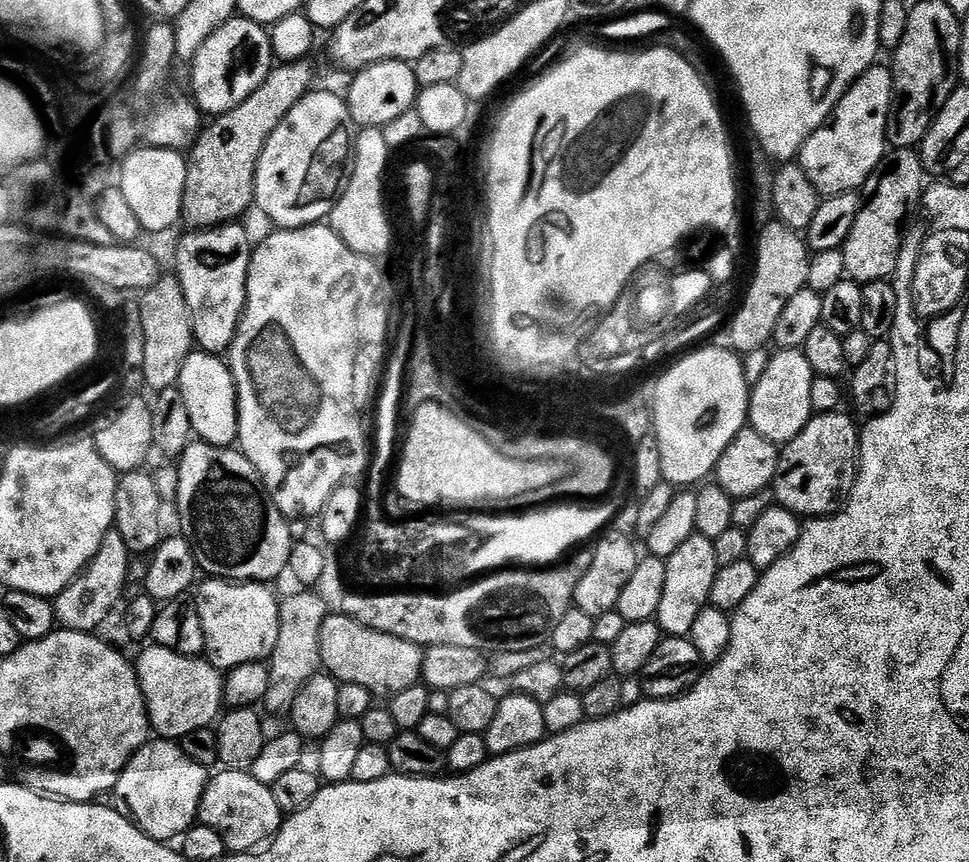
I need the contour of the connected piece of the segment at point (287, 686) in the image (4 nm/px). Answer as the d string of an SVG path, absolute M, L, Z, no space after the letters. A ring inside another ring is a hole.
M312 592L294 594L279 601L279 626L273 637L273 643L268 656L269 688L262 701L264 707L272 714L278 713L284 706L286 697L293 697L299 692L301 685L309 680L319 669L319 652L317 650L317 632L322 621L328 615L328 607L323 597L316 597Z

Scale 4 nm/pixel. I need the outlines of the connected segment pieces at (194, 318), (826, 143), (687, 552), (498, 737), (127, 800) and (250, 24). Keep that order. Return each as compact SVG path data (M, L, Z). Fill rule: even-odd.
M220 222L215 226L200 226L188 232L176 244L175 279L189 286L184 294L188 317L192 323L192 339L203 351L227 353L236 322L244 303L244 284L248 280L250 243L248 232L236 222Z
M865 67L851 81L844 97L832 112L832 121L821 123L800 148L798 163L817 192L833 196L838 192L856 192L868 183L872 171L886 155L886 133L892 107L892 73L887 67Z
M694 534L666 558L665 586L661 602L654 617L661 633L669 636L687 637L692 630L694 618L709 603L708 595L718 571L712 541Z
M510 692L510 695L497 701L494 718L490 726L483 733L459 733L449 722L447 715L434 712L427 713L416 729L418 736L427 742L432 748L443 752L449 748L446 754L448 770L454 774L463 774L476 769L480 764L487 761L486 746L491 755L504 755L519 748L525 748L532 744L539 743L545 737L546 731L543 724L543 705L529 696L517 692Z
M168 738L154 740L146 742L129 758L116 777L114 793L122 803L128 804L127 811L137 828L141 828L151 840L167 842L189 828L190 820L184 815L197 811L206 776L200 773L197 765L186 759L179 743Z
M228 18L201 42L190 61L192 90L196 107L201 113L215 118L231 108L236 108L258 87L258 79L252 71L260 60L260 52L267 53L270 36L261 25L247 18Z

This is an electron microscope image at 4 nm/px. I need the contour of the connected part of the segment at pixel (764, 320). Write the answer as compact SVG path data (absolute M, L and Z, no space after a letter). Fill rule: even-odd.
M779 222L766 225L756 240L756 269L752 272L748 293L728 328L727 347L737 354L745 354L758 351L764 343L767 345L782 306L786 306L788 299L807 285L809 271L810 253L801 233Z

